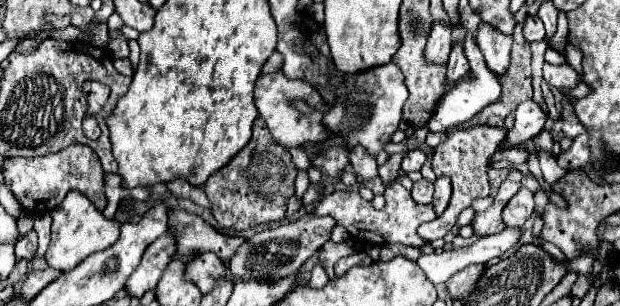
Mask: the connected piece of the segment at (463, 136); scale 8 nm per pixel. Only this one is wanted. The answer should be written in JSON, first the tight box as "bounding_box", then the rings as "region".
{"bounding_box":[419,125,505,241],"region":[[[479,125],[479,127],[465,127],[465,129],[451,129],[447,131],[447,139],[439,143],[433,151],[433,171],[435,175],[445,175],[451,179],[453,185],[453,195],[443,211],[435,221],[423,223],[419,227],[419,237],[425,241],[433,239],[443,239],[455,225],[457,215],[471,205],[473,199],[477,197],[487,197],[489,195],[489,181],[487,181],[487,167],[489,167],[489,157],[497,151],[499,143],[505,137],[505,129],[491,127],[491,125]]]}

